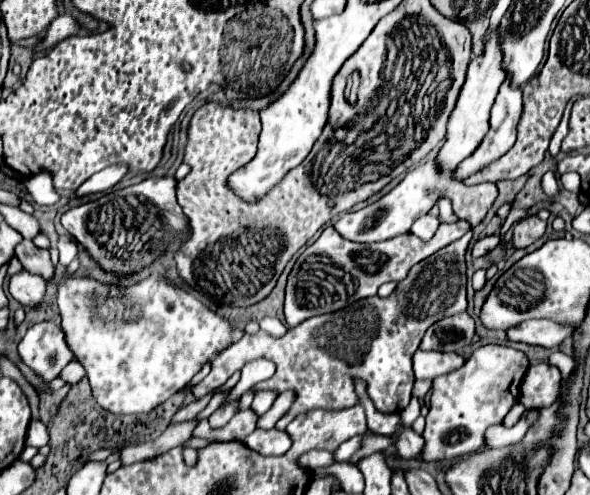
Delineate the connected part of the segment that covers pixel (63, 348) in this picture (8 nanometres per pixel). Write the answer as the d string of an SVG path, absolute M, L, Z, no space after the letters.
M41 321L27 329L19 343L19 355L45 381L51 381L73 359L65 333L53 321Z

